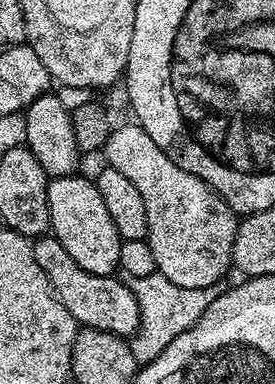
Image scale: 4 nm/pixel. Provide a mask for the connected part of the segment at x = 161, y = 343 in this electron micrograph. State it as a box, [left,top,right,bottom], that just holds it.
[127,272,229,364]

